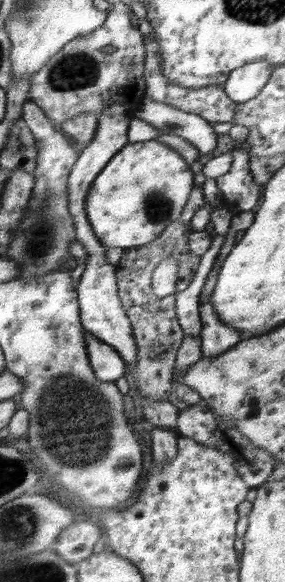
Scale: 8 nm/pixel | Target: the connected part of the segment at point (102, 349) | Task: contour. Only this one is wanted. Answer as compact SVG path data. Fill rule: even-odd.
M86 332L86 341L90 365L99 381L105 384L119 379L125 371L125 362L119 357L118 350L89 332Z

